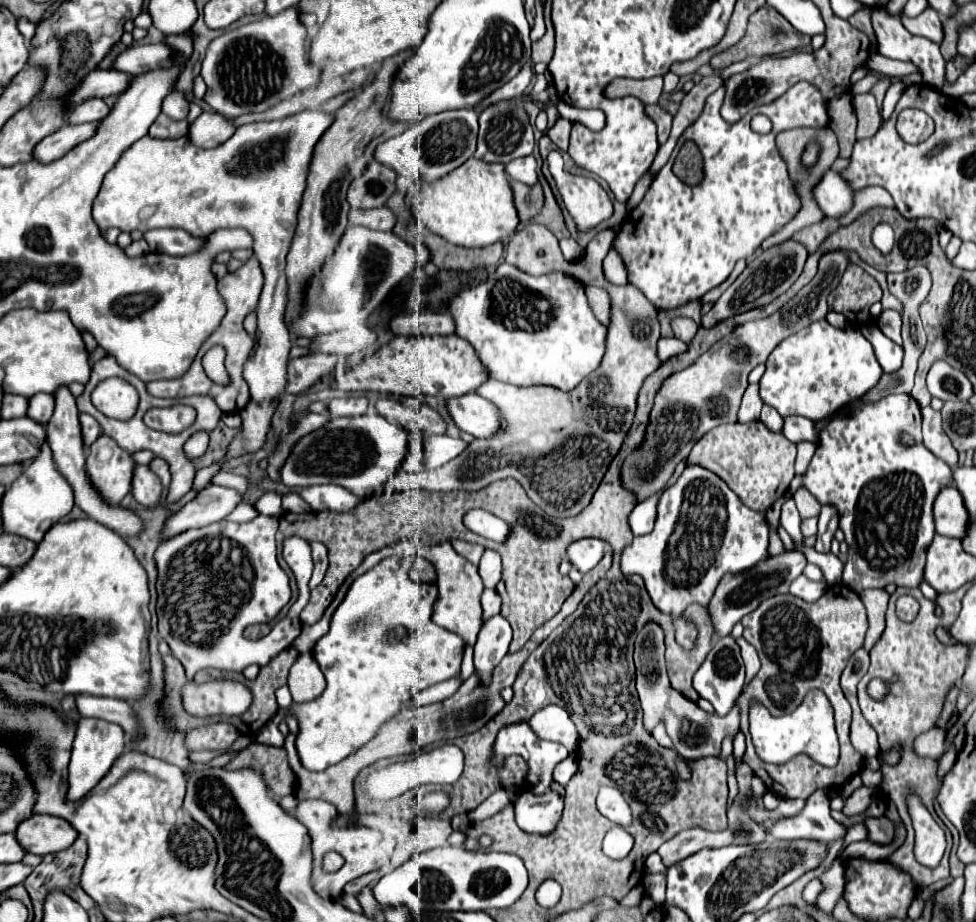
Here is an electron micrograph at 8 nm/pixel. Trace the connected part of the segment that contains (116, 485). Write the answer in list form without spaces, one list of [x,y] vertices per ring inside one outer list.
[[[104,433],[90,447],[92,449],[86,459],[88,479],[94,489],[102,493],[104,501],[108,501],[110,505],[118,505],[130,491],[134,461],[128,451],[118,447],[114,439]]]

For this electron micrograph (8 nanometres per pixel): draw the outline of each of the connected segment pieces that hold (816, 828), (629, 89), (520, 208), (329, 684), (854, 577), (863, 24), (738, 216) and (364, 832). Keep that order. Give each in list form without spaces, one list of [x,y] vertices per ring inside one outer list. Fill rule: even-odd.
[[[818,789],[808,799],[804,809],[788,819],[776,821],[766,829],[774,839],[818,839],[844,841],[846,827],[830,815],[830,789]]]
[[[663,76],[651,79],[614,79],[608,87],[605,88],[605,95],[608,98],[618,97],[636,97],[649,105],[657,103],[663,92]]]
[[[510,181],[510,187],[514,191],[514,207],[518,211],[520,221],[526,221],[526,219],[534,217],[542,209],[544,195],[542,195],[540,183],[528,187],[528,185],[522,185],[518,181]]]
[[[396,555],[382,559],[378,565],[374,565],[370,571],[360,575],[350,585],[344,601],[338,605],[338,609],[332,615],[330,631],[318,639],[312,651],[326,679],[324,693],[316,697],[314,701],[292,703],[290,709],[278,709],[278,715],[282,715],[282,719],[286,719],[288,715],[294,715],[298,721],[296,751],[298,751],[300,763],[308,771],[324,771],[326,767],[342,761],[344,757],[354,753],[358,747],[362,747],[366,741],[370,741],[376,735],[378,727],[384,721],[388,721],[392,715],[402,711],[404,705],[414,695],[418,695],[420,691],[440,681],[446,681],[458,675],[464,643],[458,635],[446,631],[444,627],[438,627],[432,621],[432,605],[436,601],[436,593],[438,593],[436,585],[422,585],[422,583],[410,581],[406,567]],[[360,619],[366,625],[354,629],[356,621]],[[398,627],[406,627],[408,635],[392,641],[392,631]]]
[[[890,395],[878,403],[866,403],[866,407],[860,407],[854,415],[830,421],[830,425],[820,433],[820,443],[808,473],[794,477],[790,483],[792,493],[804,485],[820,505],[832,505],[838,509],[840,529],[848,543],[842,581],[856,593],[870,587],[886,587],[888,583],[918,587],[922,581],[926,549],[934,537],[932,503],[942,487],[952,485],[952,469],[922,445],[920,423],[920,407],[910,395]],[[902,431],[910,433],[916,439],[916,445],[898,445],[898,433]]]
[[[862,9],[862,11],[854,13],[854,15],[852,15],[850,19],[848,19],[848,23],[850,23],[852,27],[860,29],[862,33],[866,33],[866,35],[868,35],[868,39],[870,39],[870,43],[874,43],[874,41],[876,41],[876,37],[872,35],[872,23],[870,23],[870,11]]]
[[[806,81],[792,85],[776,101],[754,107],[754,111],[746,113],[746,117],[742,117],[738,123],[732,123],[732,125],[720,117],[722,99],[724,99],[724,87],[716,89],[706,99],[706,105],[700,117],[680,135],[670,161],[656,173],[656,179],[646,191],[644,201],[634,211],[628,213],[628,217],[622,223],[622,231],[618,233],[614,241],[616,251],[622,255],[628,267],[628,273],[630,273],[628,283],[638,287],[650,299],[650,303],[654,303],[654,307],[658,309],[680,307],[692,299],[702,297],[706,291],[726,281],[738,259],[750,257],[766,237],[776,233],[782,225],[786,225],[796,215],[796,211],[800,209],[800,201],[792,189],[788,167],[778,153],[776,135],[780,131],[796,129],[796,127],[826,127],[828,125],[826,101],[822,99],[822,93]],[[758,113],[766,115],[772,121],[772,131],[768,135],[758,135],[750,129],[750,119]],[[686,139],[692,139],[700,147],[702,157],[704,157],[706,177],[696,187],[684,185],[672,173],[674,157]]]
[[[302,799],[294,811],[290,811],[292,817],[296,817],[310,833],[312,839],[312,857],[314,857],[314,869],[312,869],[312,887],[318,895],[322,895],[322,899],[330,899],[336,901],[342,895],[342,889],[348,881],[362,877],[370,871],[380,869],[390,857],[388,857],[388,843],[384,839],[384,833],[380,833],[378,829],[370,829],[364,825],[348,825],[348,827],[336,827],[336,817],[338,811],[332,803],[328,801],[316,801],[316,799]],[[328,851],[336,851],[340,853],[346,863],[340,871],[336,873],[324,873],[322,869],[322,855]]]

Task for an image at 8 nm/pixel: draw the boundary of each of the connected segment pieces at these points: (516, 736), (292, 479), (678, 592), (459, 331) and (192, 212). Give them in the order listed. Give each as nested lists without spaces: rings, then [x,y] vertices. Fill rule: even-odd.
[[[510,723],[506,727],[502,727],[502,731],[496,737],[494,743],[494,756],[492,760],[492,767],[500,768],[504,764],[504,759],[509,755],[520,755],[526,765],[528,765],[528,785],[532,789],[534,795],[542,795],[550,789],[552,783],[552,769],[566,759],[570,753],[566,751],[566,747],[562,747],[560,743],[552,743],[552,741],[542,741],[534,735],[534,731],[530,729],[530,725],[526,723]]]
[[[382,415],[338,417],[324,427],[304,435],[290,451],[280,469],[280,479],[288,487],[310,487],[334,483],[346,487],[350,493],[366,499],[382,493],[384,483],[398,471],[406,457],[412,437],[402,427],[386,421]]]
[[[688,465],[678,481],[660,495],[652,533],[636,537],[630,547],[622,549],[620,569],[624,575],[640,575],[644,579],[652,603],[678,619],[678,643],[692,649],[696,629],[682,621],[680,613],[692,603],[706,605],[724,573],[746,571],[762,561],[766,557],[768,535],[770,531],[762,513],[748,509],[716,473],[700,465]],[[664,575],[684,575],[684,579],[682,583],[672,583]]]
[[[502,263],[484,283],[462,289],[448,301],[448,313],[456,323],[456,335],[466,339],[486,367],[490,379],[510,385],[552,385],[562,391],[574,389],[588,373],[598,369],[606,327],[594,317],[584,295],[584,285],[564,273],[532,277],[508,263]]]
[[[304,109],[284,119],[242,125],[226,143],[214,149],[200,149],[192,145],[190,139],[186,145],[186,137],[154,139],[150,135],[144,135],[142,139],[132,143],[122,153],[118,163],[106,173],[100,193],[96,195],[92,205],[92,217],[100,229],[118,227],[126,233],[134,229],[144,233],[156,227],[178,227],[194,237],[206,237],[212,231],[226,229],[226,227],[242,227],[250,231],[254,239],[254,255],[264,271],[264,289],[258,303],[258,329],[254,333],[254,347],[244,367],[244,381],[250,387],[252,399],[258,403],[280,397],[286,387],[286,365],[292,347],[290,333],[284,325],[284,313],[288,303],[288,281],[284,273],[286,253],[294,237],[296,215],[306,187],[308,165],[312,159],[314,145],[332,123],[334,123],[332,113],[324,113],[318,109]]]

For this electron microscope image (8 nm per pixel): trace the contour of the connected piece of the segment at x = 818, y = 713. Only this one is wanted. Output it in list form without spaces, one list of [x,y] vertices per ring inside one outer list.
[[[820,689],[810,691],[804,701],[794,709],[794,713],[782,717],[772,717],[762,703],[752,701],[748,711],[748,723],[756,753],[768,763],[786,763],[794,755],[806,753],[814,761],[826,765],[826,725],[832,725],[832,713],[832,705]]]

